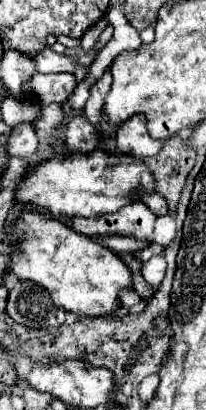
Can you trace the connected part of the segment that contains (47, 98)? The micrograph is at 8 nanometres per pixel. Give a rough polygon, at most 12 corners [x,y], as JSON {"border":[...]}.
{"border":[[35,73],[25,93],[43,103],[65,103],[77,79],[71,73]]}

